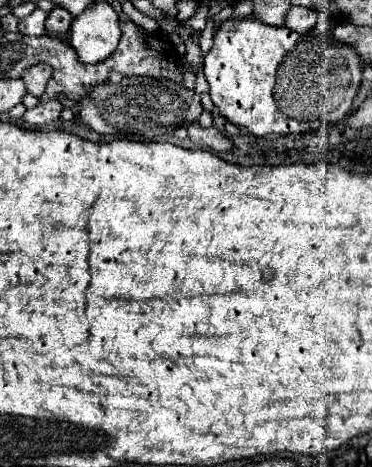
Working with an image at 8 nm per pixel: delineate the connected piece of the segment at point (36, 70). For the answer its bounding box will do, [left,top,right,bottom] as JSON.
[21,63,51,97]

